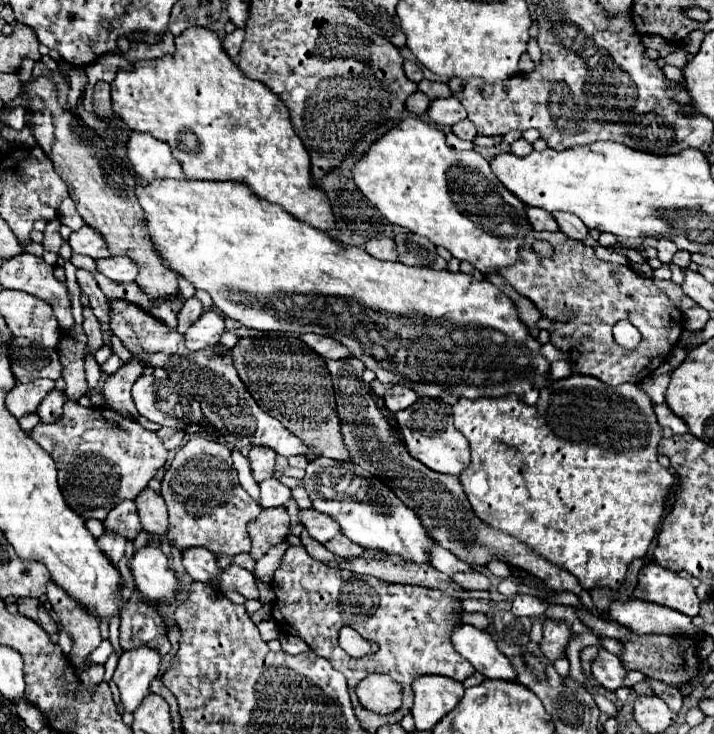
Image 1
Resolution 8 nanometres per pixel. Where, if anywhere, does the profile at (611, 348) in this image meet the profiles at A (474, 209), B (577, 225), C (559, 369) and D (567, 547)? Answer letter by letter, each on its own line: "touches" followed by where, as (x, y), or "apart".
A: touches (519, 253)
B: touches (569, 236)
C: touches (571, 363)
D: touches (604, 381)

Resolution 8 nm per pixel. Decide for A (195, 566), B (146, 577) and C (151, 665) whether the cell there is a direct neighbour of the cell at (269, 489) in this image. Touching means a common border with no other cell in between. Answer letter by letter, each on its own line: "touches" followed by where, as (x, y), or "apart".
A: apart
B: apart
C: apart

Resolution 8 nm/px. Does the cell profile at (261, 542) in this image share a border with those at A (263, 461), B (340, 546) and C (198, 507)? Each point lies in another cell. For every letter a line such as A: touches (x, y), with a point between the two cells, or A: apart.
A: apart
B: apart
C: touches (247, 530)

